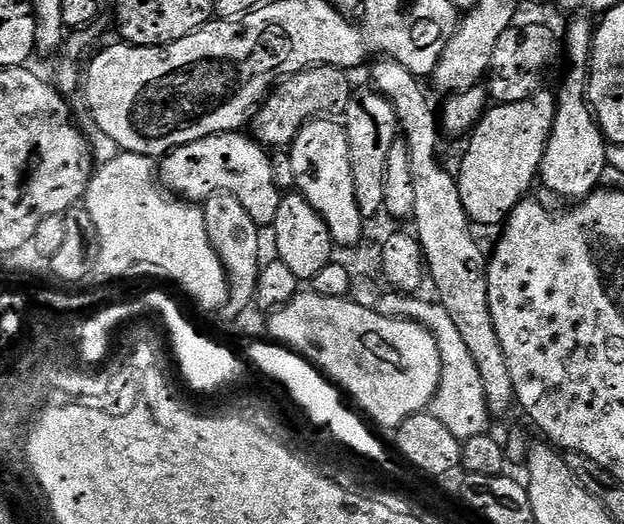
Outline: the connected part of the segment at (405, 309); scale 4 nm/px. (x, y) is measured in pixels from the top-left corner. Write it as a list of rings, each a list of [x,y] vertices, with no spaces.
[[[385,291],[377,312],[381,316],[389,316],[392,319],[409,319],[414,323],[419,323],[434,336],[439,342],[442,373],[437,393],[431,400],[430,414],[435,415],[437,421],[441,421],[441,425],[445,425],[445,429],[449,429],[449,433],[453,433],[460,441],[484,435],[490,430],[489,423],[492,423],[493,419],[488,413],[481,373],[477,370],[473,355],[465,345],[465,341],[461,339],[461,333],[457,333],[457,325],[453,325],[453,319],[448,311],[436,300],[427,301],[420,297],[396,291]]]

